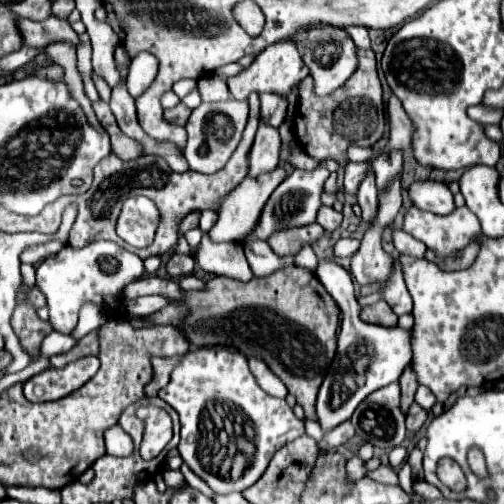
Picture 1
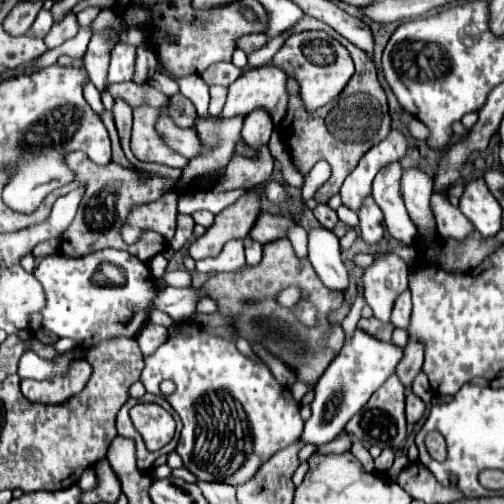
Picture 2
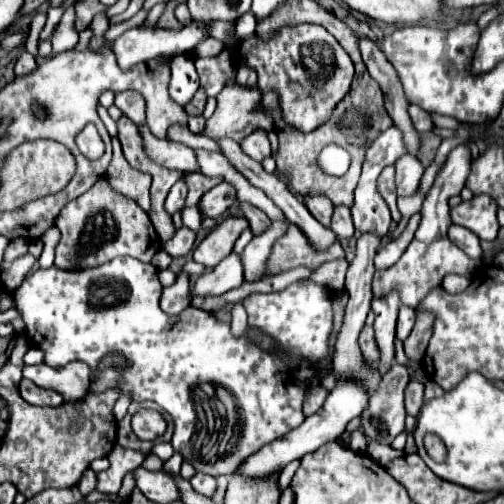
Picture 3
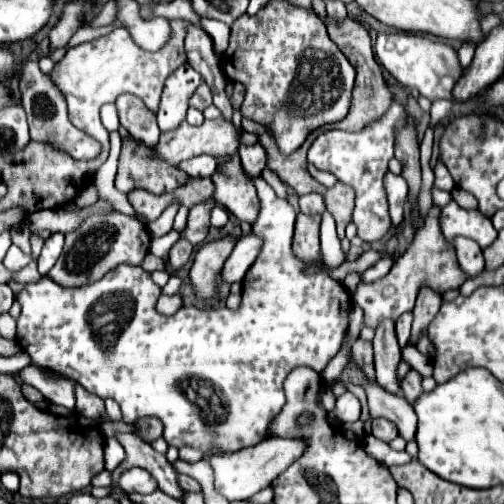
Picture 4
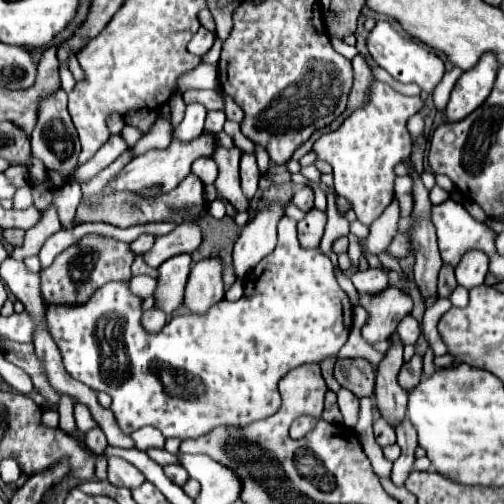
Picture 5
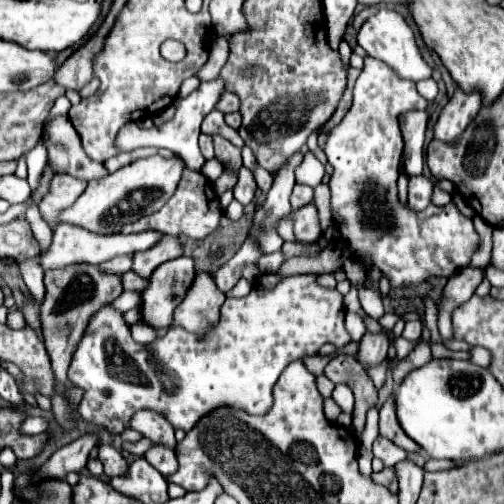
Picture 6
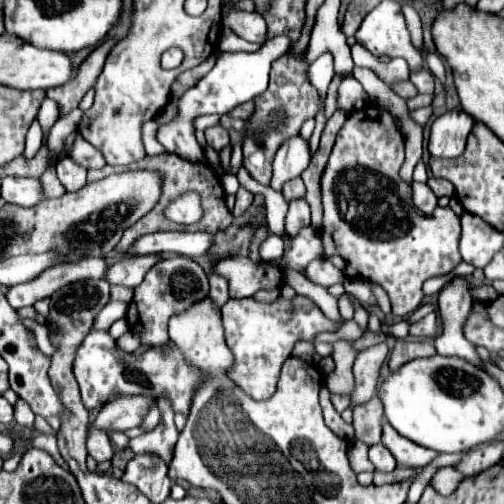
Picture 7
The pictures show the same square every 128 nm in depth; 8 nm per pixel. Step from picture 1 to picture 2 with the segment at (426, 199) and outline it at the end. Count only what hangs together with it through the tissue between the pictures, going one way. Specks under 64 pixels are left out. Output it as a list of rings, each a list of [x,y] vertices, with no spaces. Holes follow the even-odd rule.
[[[432,194],[432,212],[438,224],[438,234],[442,238],[454,238],[462,242],[474,232],[470,220],[456,206],[452,206],[444,196]]]

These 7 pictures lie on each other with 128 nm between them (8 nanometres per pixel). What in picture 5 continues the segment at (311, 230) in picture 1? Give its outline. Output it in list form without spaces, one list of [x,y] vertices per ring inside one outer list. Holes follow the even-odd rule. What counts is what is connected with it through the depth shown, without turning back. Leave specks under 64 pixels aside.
[[[218,146],[212,154],[212,160],[218,164],[218,178],[214,182],[218,194],[232,202],[236,210],[248,210],[248,200],[240,190],[240,176],[238,176],[238,162],[242,152],[238,148],[222,148]]]

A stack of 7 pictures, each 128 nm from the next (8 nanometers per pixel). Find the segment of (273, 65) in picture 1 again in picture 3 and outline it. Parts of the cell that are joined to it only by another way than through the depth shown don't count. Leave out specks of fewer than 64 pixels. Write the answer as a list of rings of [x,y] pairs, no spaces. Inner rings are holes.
[[[238,84],[224,88],[218,96],[218,108],[212,118],[206,120],[206,128],[200,136],[210,140],[232,138],[234,142],[242,142],[246,134],[250,136],[258,128],[272,130],[272,120],[264,112],[256,112],[258,104],[260,92],[256,92],[256,88],[248,90]]]

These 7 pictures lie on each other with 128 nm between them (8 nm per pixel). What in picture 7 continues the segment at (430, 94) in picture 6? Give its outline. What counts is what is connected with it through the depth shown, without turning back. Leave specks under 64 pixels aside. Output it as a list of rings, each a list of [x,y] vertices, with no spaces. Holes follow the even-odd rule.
[[[426,68],[416,70],[416,72],[410,74],[410,80],[412,80],[412,84],[418,88],[420,94],[422,94],[422,92],[428,92],[428,94],[434,92],[434,76],[430,74],[430,70],[426,70]]]

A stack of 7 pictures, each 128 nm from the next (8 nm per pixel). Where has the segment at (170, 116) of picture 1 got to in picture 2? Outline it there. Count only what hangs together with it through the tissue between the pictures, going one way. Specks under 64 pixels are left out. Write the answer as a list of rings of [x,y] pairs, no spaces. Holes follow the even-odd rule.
[[[174,94],[172,96],[172,116],[176,116],[176,120],[180,120],[180,124],[184,126],[192,126],[198,114],[196,114],[194,104],[186,96]]]

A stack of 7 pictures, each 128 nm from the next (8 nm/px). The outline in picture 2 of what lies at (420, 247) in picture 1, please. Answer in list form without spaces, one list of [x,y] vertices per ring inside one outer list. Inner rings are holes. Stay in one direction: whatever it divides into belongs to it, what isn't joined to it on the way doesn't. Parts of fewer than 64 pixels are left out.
[[[398,162],[384,166],[374,178],[372,196],[374,196],[374,202],[380,206],[380,210],[384,212],[384,224],[392,234],[392,238],[412,246],[416,242],[416,226],[408,216],[404,202],[400,200],[400,192],[398,192],[400,172],[402,172],[402,166]]]

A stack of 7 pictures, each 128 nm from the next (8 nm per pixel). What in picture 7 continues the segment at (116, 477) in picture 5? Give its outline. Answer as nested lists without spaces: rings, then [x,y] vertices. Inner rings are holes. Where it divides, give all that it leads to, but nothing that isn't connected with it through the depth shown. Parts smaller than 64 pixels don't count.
[[[88,426],[86,448],[88,448],[88,454],[90,454],[96,462],[102,462],[102,460],[110,460],[110,458],[112,458],[112,444],[110,444],[106,432],[102,432],[102,430],[98,430],[98,428]]]

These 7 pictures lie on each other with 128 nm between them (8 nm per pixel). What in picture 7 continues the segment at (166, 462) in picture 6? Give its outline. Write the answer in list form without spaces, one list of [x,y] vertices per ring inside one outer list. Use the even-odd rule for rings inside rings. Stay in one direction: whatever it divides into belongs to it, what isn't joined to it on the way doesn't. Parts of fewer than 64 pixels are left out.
[[[158,398],[156,406],[158,406],[158,410],[164,410],[164,420],[160,420],[160,424],[152,432],[146,432],[144,436],[130,440],[128,448],[134,454],[160,452],[160,456],[164,456],[164,460],[172,460],[172,446],[178,440],[178,430],[174,426],[174,410],[172,410],[168,398]]]

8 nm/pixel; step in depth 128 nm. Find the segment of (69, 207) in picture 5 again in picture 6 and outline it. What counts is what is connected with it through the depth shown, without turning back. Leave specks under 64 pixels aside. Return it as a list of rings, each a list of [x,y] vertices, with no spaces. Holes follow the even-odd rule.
[[[60,224],[60,228],[54,230],[52,244],[48,246],[46,252],[40,254],[40,266],[42,270],[54,270],[54,268],[66,268],[70,264],[102,264],[106,260],[112,260],[116,256],[132,256],[136,252],[150,250],[156,246],[164,234],[160,232],[140,232],[140,234],[130,234],[130,236],[96,236],[92,232],[84,232],[84,228],[72,228],[70,224]]]

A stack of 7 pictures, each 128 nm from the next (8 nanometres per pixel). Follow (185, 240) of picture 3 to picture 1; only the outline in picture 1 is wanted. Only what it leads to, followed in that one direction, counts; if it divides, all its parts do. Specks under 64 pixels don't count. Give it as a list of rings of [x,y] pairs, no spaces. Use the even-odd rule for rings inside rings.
[[[190,212],[188,216],[184,216],[180,226],[178,226],[178,236],[184,236],[190,228],[196,228],[198,226],[198,218],[200,218],[200,212]]]

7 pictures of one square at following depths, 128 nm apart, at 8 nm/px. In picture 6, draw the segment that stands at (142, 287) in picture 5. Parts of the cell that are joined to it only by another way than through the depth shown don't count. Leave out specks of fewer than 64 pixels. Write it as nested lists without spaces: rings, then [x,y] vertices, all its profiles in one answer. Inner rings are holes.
[[[122,292],[114,302],[112,308],[118,312],[128,312],[140,304],[140,292]]]

